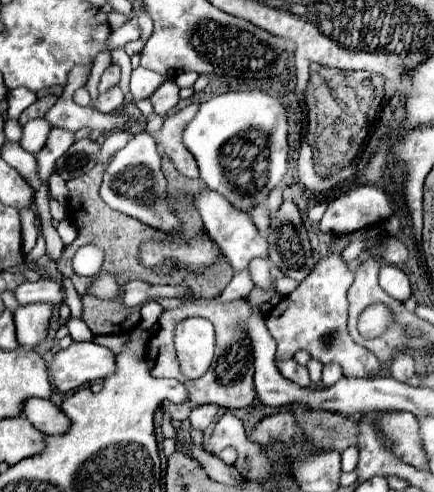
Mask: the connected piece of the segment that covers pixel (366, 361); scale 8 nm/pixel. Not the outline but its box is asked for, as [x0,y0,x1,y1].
[266,253,380,377]

